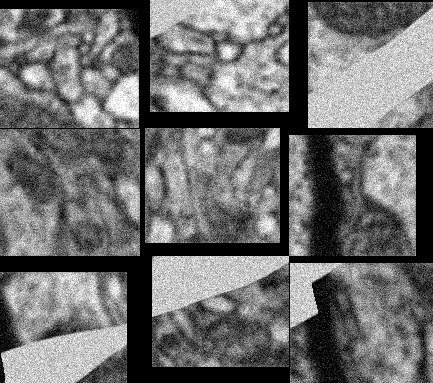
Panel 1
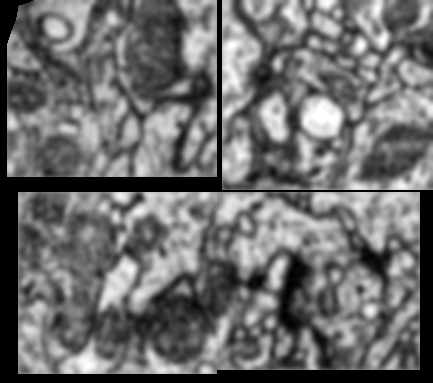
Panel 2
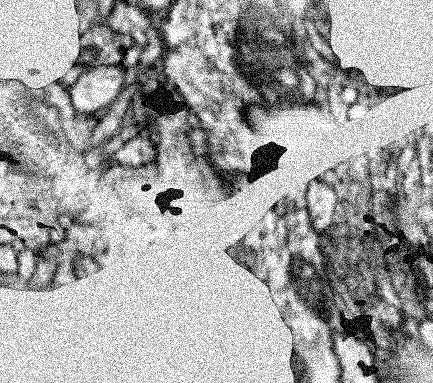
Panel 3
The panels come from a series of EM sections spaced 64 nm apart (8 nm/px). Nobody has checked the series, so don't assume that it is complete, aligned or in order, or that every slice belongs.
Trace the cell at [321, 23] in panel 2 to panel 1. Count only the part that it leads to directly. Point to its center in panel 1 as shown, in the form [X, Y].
[108, 30]

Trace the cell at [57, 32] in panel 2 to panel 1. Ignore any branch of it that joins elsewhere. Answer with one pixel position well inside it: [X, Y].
[214, 302]

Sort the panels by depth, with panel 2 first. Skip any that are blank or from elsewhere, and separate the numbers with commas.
2, 3, 1

